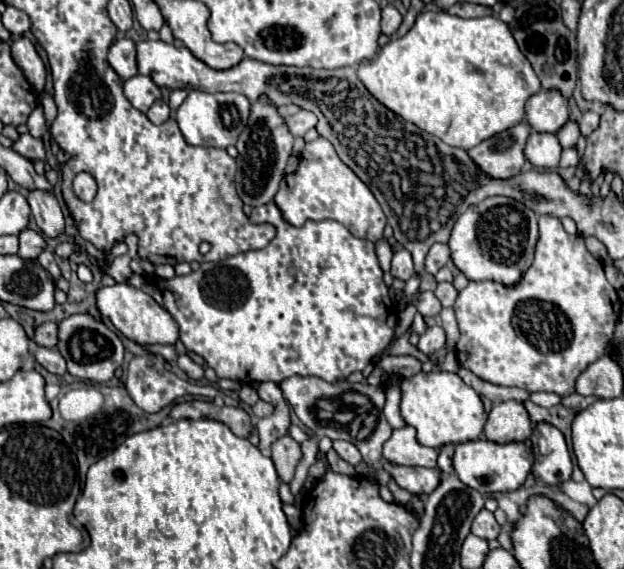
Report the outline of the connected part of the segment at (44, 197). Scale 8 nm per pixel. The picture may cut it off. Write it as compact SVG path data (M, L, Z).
M28 191L26 193L32 217L36 225L48 235L56 237L64 231L64 215L58 199L50 191Z

